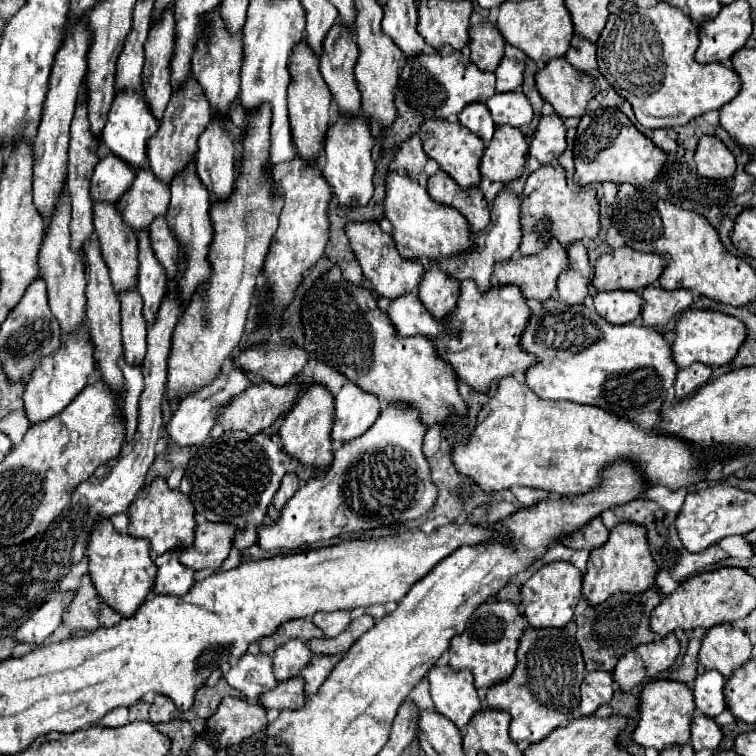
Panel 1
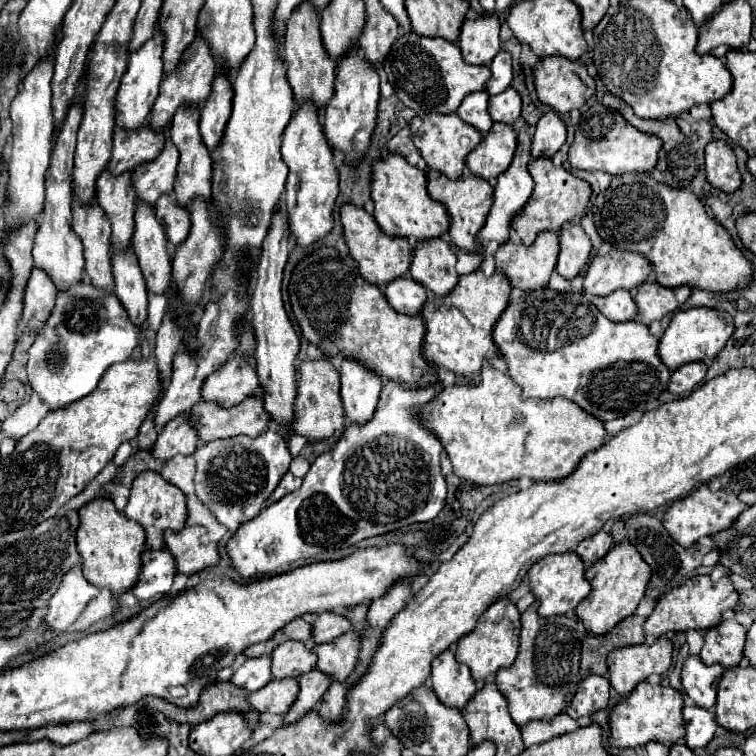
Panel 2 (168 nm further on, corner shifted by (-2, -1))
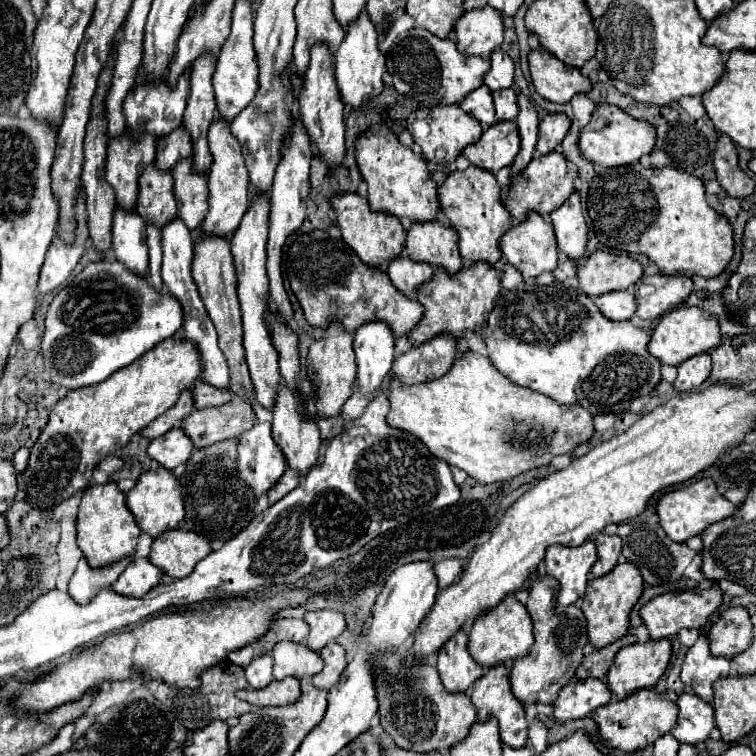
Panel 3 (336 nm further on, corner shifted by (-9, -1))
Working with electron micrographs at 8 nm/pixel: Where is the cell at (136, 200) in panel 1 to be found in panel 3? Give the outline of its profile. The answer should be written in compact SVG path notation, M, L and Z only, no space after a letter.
M180 126L172 134L168 134L168 138L162 138L158 142L154 166L160 172L170 172L176 162L188 156L192 156L192 142L188 138L188 132Z

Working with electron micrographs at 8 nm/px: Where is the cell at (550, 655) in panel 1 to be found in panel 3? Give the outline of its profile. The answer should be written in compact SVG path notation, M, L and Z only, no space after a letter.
M544 576L530 584L528 598L528 614L534 622L534 644L524 658L518 658L510 670L510 684L514 696L524 704L554 704L562 686L566 686L572 678L580 662L584 660L584 646L588 644L586 634L586 618L580 608L568 606L560 616L554 614L556 606L556 590L558 582Z

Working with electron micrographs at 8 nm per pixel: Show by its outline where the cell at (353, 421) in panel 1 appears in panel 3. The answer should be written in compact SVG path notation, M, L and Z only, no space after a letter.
M384 322L360 326L354 334L354 352L358 366L358 390L364 398L374 398L394 362L392 330Z

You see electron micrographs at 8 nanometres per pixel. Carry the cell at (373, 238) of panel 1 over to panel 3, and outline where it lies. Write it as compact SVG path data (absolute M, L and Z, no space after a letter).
M350 192L334 196L332 208L336 212L336 222L342 230L344 242L358 254L362 262L368 262L368 266L380 268L380 266L386 266L386 262L392 262L402 256L406 246L406 230L398 218L372 212L366 198L358 194L350 194Z

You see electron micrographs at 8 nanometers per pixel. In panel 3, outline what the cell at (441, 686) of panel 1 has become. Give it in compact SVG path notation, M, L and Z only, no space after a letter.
M460 630L438 652L438 672L448 692L466 692L480 676L486 674L482 666L472 662L466 646L468 636Z

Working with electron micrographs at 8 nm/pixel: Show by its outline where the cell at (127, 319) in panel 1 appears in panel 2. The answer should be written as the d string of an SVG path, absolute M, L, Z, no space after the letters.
M131 248L115 250L111 254L115 294L125 306L133 324L143 324L147 320L147 288L141 274L137 256Z

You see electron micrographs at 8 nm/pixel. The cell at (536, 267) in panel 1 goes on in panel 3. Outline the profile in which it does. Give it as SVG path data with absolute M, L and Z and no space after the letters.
M528 214L524 222L520 222L516 228L510 228L500 240L500 250L508 258L508 264L512 264L524 280L538 278L544 272L552 272L558 264L556 234L540 214Z

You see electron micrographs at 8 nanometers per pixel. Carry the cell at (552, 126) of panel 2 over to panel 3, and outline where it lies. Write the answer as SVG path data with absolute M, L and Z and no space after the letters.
M546 114L540 120L540 138L536 144L536 152L550 154L570 130L570 118L566 114Z

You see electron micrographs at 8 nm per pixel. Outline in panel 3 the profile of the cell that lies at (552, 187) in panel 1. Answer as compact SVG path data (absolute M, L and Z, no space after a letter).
M550 152L546 156L534 156L532 162L526 166L526 170L512 182L512 190L508 190L508 198L504 206L518 222L522 222L524 216L528 218L530 212L550 214L552 210L560 208L560 204L564 204L568 196L576 190L576 178L578 172L568 168L564 154Z

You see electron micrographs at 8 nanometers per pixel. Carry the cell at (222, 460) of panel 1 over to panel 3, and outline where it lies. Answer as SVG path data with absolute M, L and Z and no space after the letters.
M262 422L238 438L236 476L252 490L256 500L276 486L288 468L282 450L272 440L270 428L270 422Z

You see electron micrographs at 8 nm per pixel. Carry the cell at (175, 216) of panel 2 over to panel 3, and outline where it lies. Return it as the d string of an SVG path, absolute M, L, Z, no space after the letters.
M184 158L172 168L172 178L178 218L188 230L196 230L208 212L208 176L192 174L192 162Z

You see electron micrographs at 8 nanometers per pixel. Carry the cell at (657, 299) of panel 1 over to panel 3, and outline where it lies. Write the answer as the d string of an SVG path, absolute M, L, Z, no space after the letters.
M644 276L636 284L636 316L642 320L658 320L666 312L678 308L692 292L690 276Z

